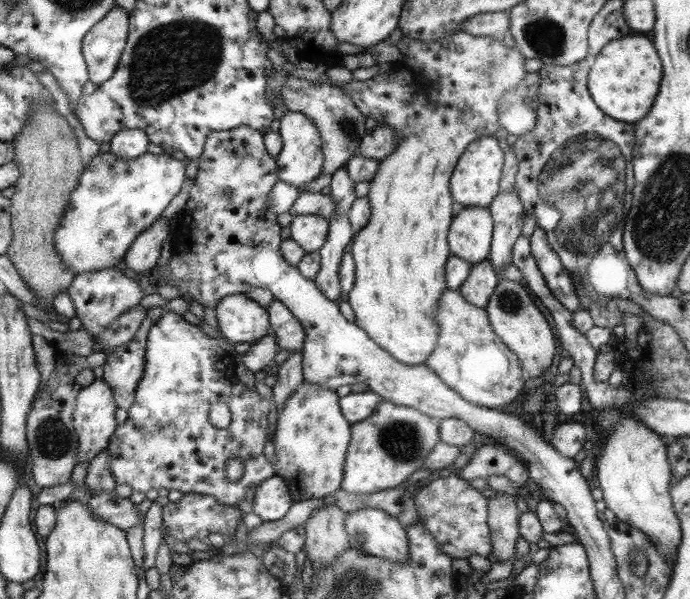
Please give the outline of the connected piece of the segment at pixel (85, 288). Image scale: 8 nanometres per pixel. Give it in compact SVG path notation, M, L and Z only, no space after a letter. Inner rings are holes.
M119 267L78 274L76 278L73 278L73 284L69 286L66 293L76 308L75 318L80 318L82 329L92 333L95 342L98 341L98 337L102 335L106 327L110 326L120 315L137 306L146 296L138 283L133 278L124 275Z

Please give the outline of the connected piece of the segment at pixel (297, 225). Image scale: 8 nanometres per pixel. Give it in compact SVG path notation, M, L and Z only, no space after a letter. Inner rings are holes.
M296 215L291 222L291 239L306 253L319 251L328 240L329 219L320 215Z

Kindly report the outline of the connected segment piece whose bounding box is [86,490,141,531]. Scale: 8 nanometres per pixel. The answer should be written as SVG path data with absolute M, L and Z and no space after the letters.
M114 490L88 496L86 501L97 518L104 519L112 526L128 531L132 526L140 524L141 516L138 514L137 505L134 505L129 498L118 497Z

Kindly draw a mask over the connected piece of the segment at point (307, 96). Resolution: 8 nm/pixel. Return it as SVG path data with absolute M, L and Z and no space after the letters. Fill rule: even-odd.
M289 74L281 86L281 94L287 111L308 115L320 130L326 157L325 174L343 168L353 155L358 154L362 137L368 132L364 125L366 116L340 87L326 81L315 82Z

